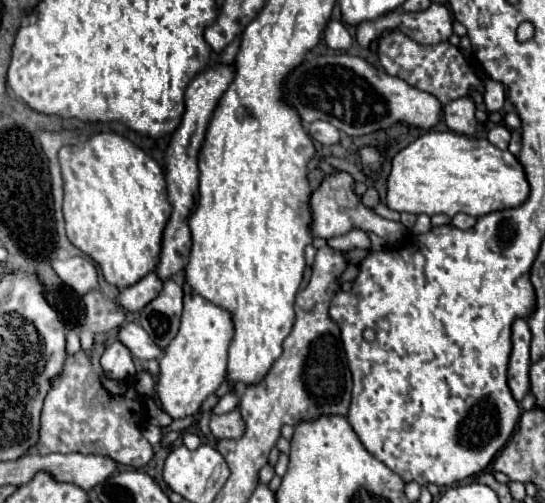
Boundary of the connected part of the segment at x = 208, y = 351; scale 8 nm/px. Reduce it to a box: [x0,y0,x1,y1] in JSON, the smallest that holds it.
[156,285,234,419]

